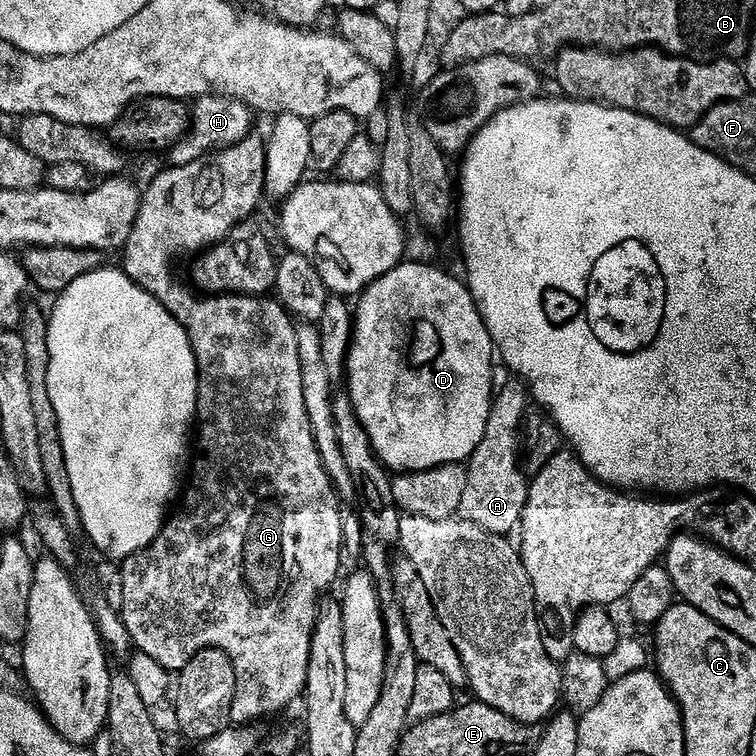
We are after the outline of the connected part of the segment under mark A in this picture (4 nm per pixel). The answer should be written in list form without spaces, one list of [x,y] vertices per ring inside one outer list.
[[[516,380],[495,393],[482,440],[466,462],[467,482],[457,517],[495,536],[511,535],[520,525],[528,501],[528,480],[519,463],[519,429],[528,410],[528,394]]]

